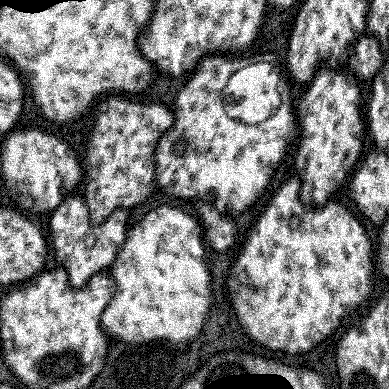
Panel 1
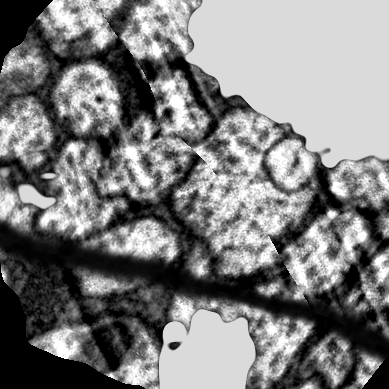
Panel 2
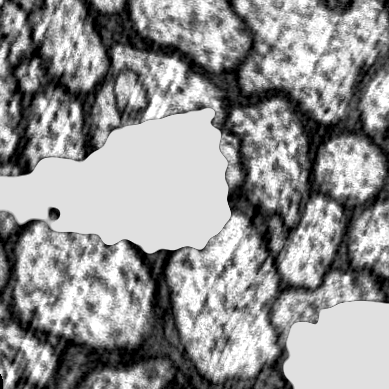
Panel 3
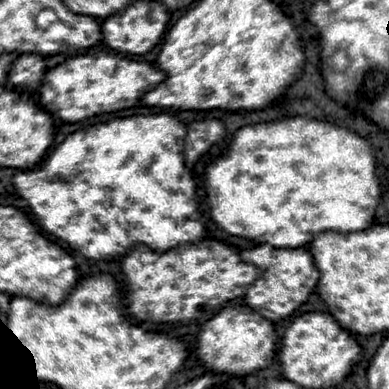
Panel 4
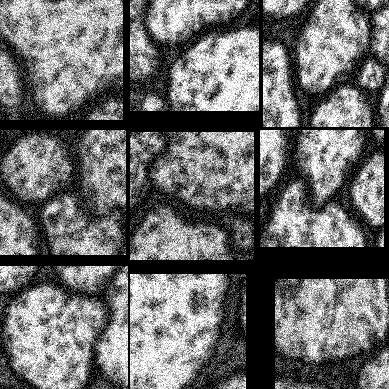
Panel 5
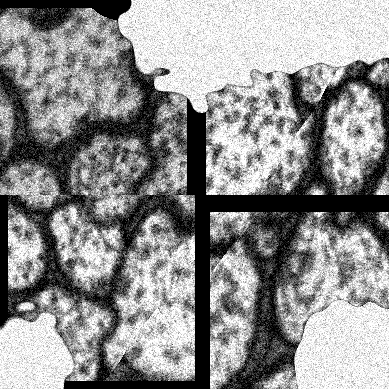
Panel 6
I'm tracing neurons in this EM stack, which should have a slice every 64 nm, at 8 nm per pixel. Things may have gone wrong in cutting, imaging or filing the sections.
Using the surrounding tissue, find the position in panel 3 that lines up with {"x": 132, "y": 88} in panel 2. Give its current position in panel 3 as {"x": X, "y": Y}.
{"x": 324, "y": 133}

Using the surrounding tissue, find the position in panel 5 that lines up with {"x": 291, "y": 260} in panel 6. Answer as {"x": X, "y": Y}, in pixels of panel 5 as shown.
{"x": 270, "y": 241}

